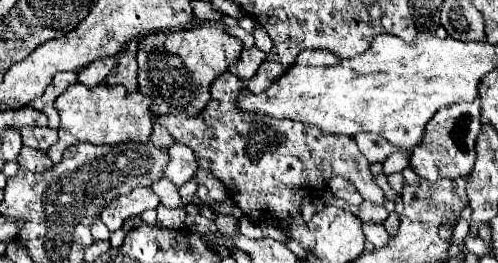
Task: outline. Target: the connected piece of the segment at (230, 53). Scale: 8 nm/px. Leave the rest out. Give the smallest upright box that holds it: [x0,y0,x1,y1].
[138,25,242,115]

